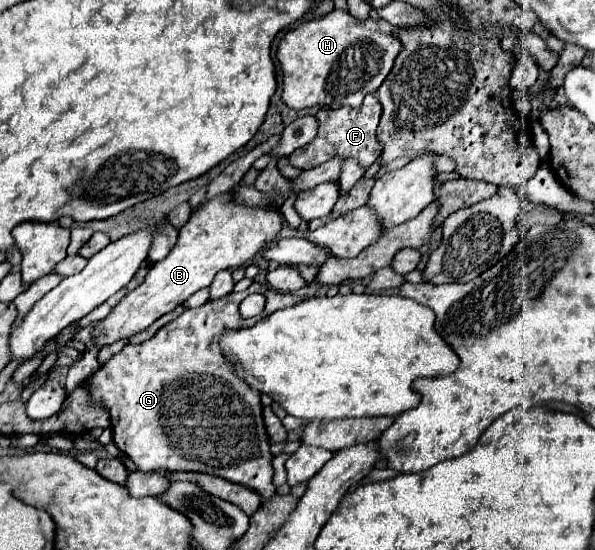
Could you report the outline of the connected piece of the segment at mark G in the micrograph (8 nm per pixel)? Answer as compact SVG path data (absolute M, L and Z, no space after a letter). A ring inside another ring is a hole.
M254 282L244 292L232 292L224 298L208 300L200 308L184 310L184 314L162 326L150 340L138 346L126 346L118 356L114 356L106 366L102 366L88 378L92 400L104 404L110 412L112 430L116 430L116 446L138 466L138 470L204 472L236 484L244 484L256 490L262 498L270 498L276 492L276 486L272 484L272 454L270 440L262 422L260 394L248 388L238 376L234 376L230 362L218 348L218 340L226 330L246 328L256 322L256 316L242 318L238 310L240 302L254 292L266 294L266 308L260 314L262 318L280 308L294 306L302 300L300 296L274 292L272 288L264 288L262 284Z

